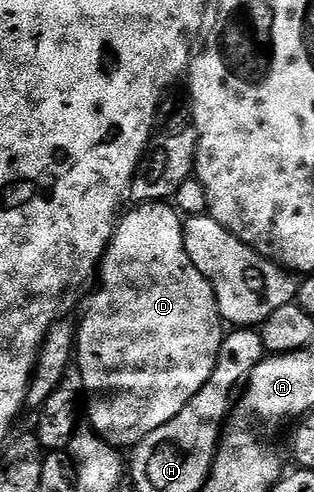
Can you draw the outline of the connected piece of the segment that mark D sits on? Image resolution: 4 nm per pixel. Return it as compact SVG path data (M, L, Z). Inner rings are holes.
M141 203L129 214L122 216L118 220L117 228L113 230L113 237L109 240L109 245L105 248L105 256L101 259L99 266L99 278L101 277L101 286L97 289L97 294L93 297L93 302L89 305L89 310L85 313L85 318L75 329L75 365L81 368L81 381L85 384L85 393L89 396L89 417L88 424L93 426L96 433L101 434L105 441L110 441L118 447L136 446L138 441L142 441L151 431L163 427L191 399L201 390L203 383L211 379L211 371L215 371L215 363L219 359L219 347L223 343L227 332L226 322L221 320L221 312L215 299L215 291L211 287L209 280L202 275L199 267L191 263L191 255L187 255L185 250L185 227L183 217L172 204L169 203Z

